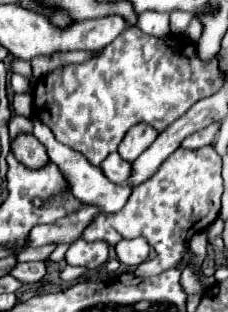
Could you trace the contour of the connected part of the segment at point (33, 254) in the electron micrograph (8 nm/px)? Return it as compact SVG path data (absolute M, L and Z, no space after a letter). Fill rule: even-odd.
M49 244L38 248L28 248L17 255L18 262L46 261L56 248L55 244Z

